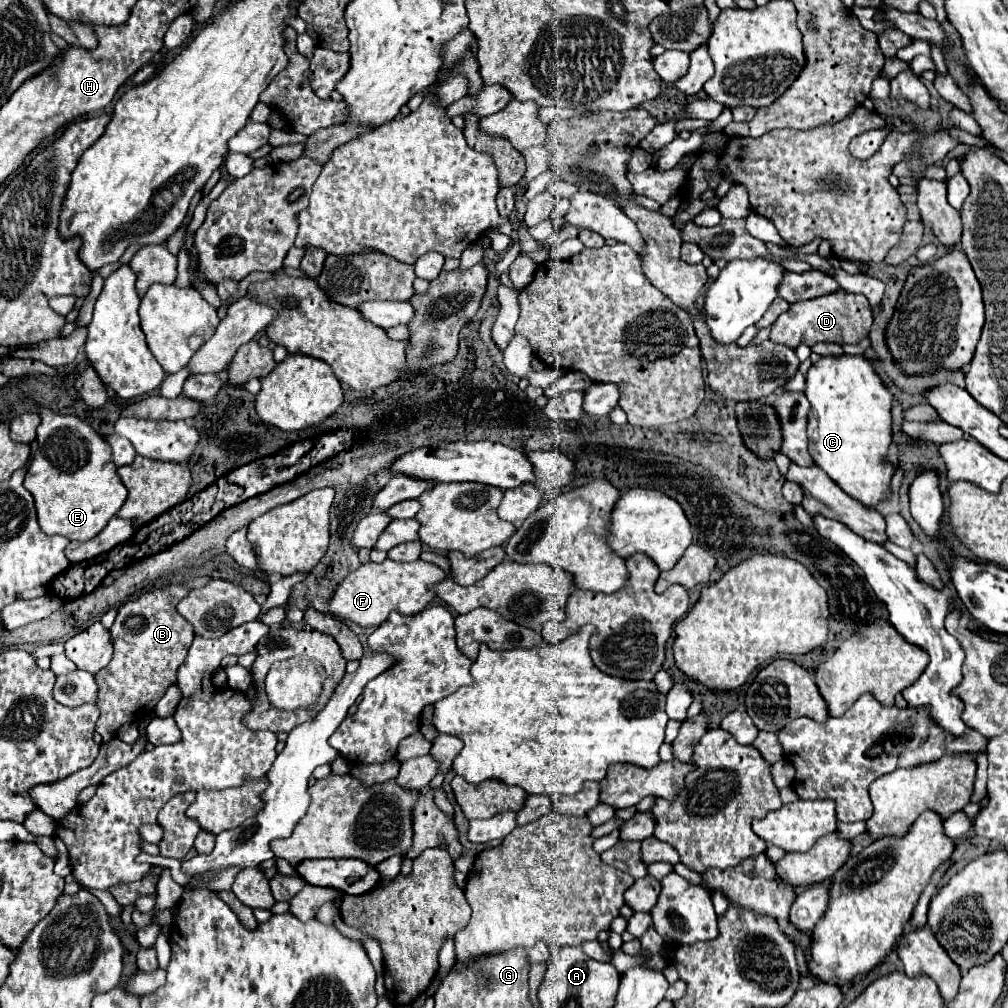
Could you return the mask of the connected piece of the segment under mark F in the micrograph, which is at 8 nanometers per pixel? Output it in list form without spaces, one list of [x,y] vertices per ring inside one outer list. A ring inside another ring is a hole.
[[[385,560],[381,564],[367,562],[355,572],[351,572],[335,590],[335,596],[329,604],[329,610],[345,620],[357,622],[359,626],[379,626],[381,622],[387,620],[387,616],[397,610],[403,614],[415,614],[421,612],[427,604],[435,600],[437,594],[429,590],[431,584],[439,582],[445,578],[443,568],[437,564],[429,564],[423,560],[413,560],[413,562],[395,562],[395,560]]]

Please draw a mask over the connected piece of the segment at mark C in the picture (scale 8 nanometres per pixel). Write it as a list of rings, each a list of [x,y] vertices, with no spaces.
[[[823,356],[809,368],[805,380],[805,396],[811,402],[807,436],[813,462],[865,508],[877,508],[893,496],[891,478],[897,470],[897,464],[887,460],[893,444],[893,394],[867,356]]]

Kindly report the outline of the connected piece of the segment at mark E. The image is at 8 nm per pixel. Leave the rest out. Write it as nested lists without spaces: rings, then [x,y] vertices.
[[[47,408],[41,410],[37,450],[23,484],[35,498],[41,530],[79,542],[95,538],[127,500],[127,488],[117,476],[109,444],[105,444],[103,436],[77,416],[61,416]]]

